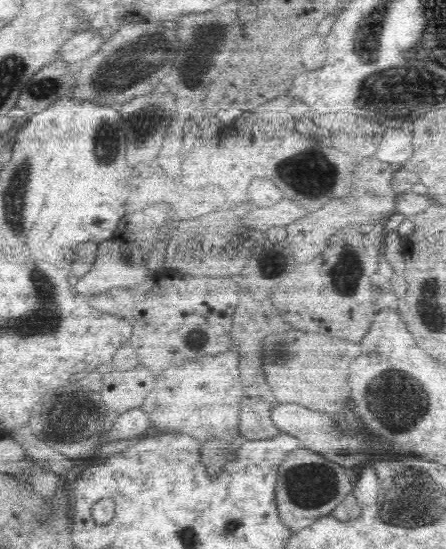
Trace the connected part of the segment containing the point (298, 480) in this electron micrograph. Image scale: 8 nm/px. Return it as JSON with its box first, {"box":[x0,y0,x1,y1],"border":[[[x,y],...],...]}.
{"box":[276,446,352,532],"border":[[[307,446],[285,456],[278,470],[276,499],[281,521],[293,532],[312,526],[319,518],[330,515],[348,494],[352,493],[352,472],[327,460]]]}

